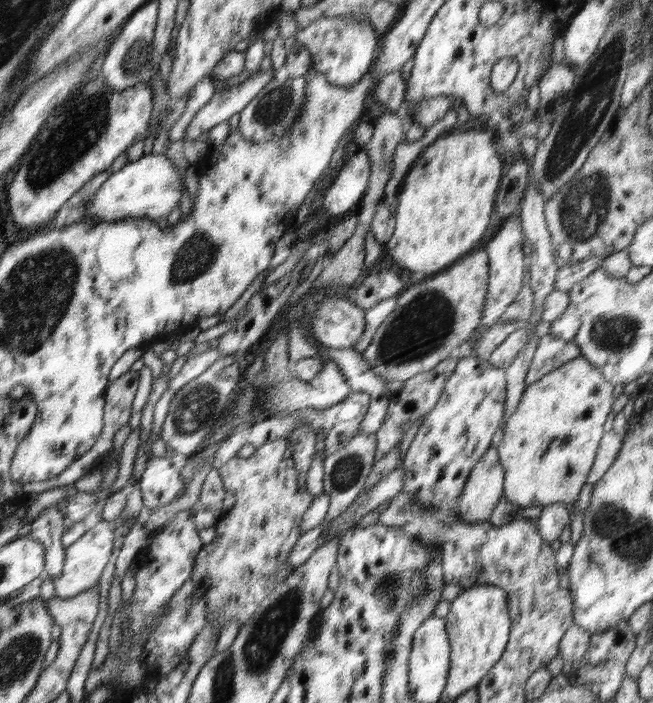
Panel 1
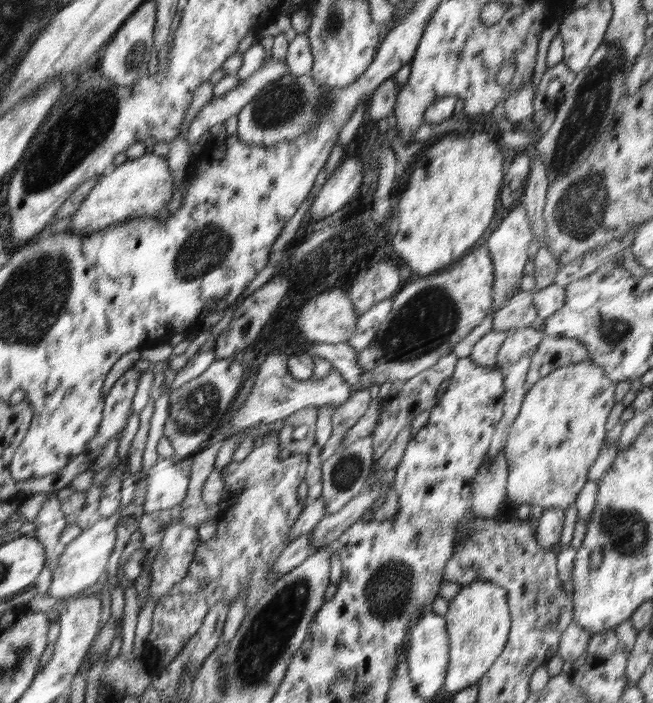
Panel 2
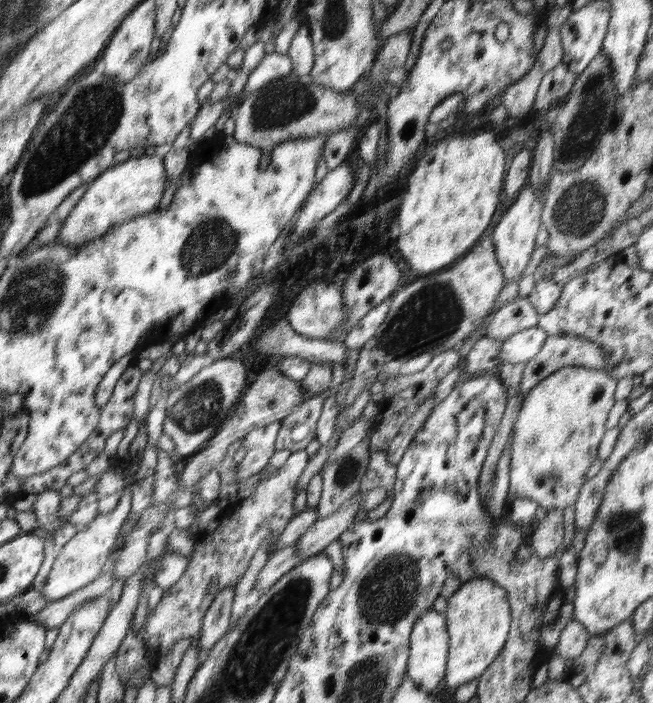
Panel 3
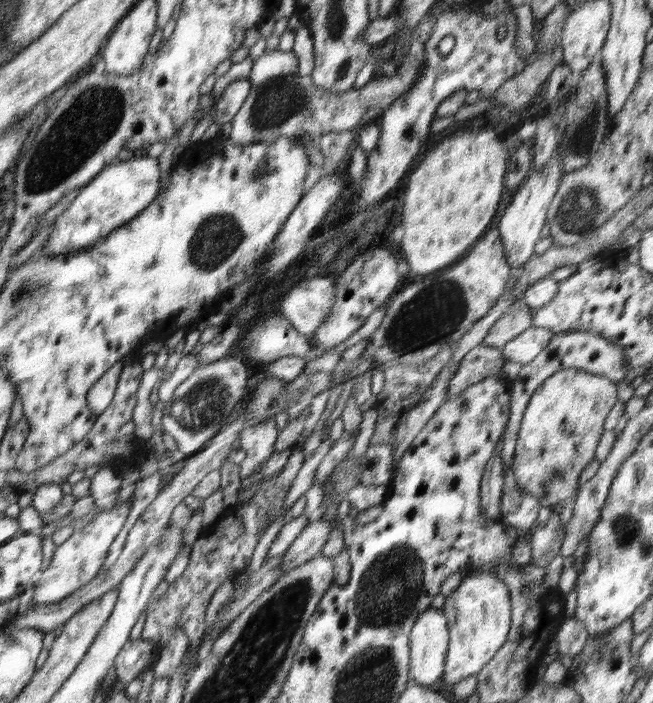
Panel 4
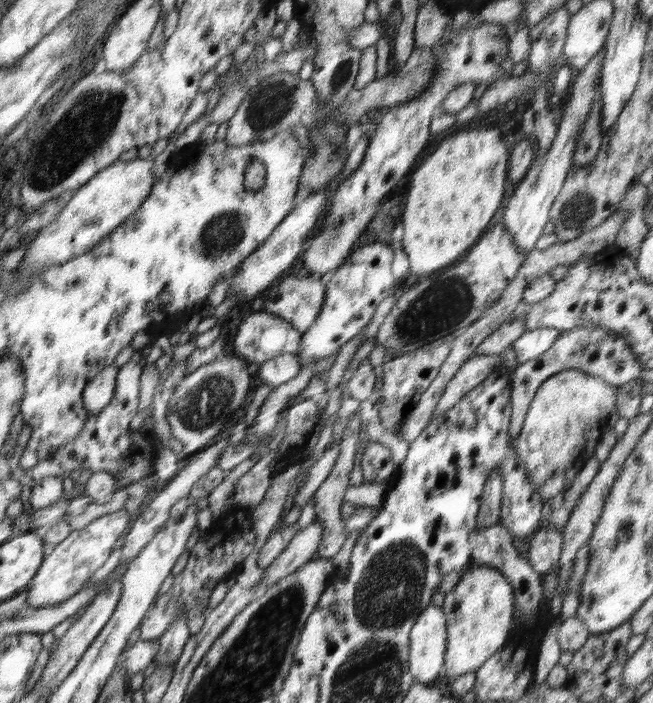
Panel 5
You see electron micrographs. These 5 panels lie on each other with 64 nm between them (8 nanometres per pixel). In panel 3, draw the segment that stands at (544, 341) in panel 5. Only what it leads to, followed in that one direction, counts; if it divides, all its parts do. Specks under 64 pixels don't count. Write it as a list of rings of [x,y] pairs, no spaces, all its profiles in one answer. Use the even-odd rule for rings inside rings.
[[[537,324],[530,328],[515,332],[501,346],[499,359],[504,366],[517,362],[528,362],[542,348],[549,334]]]

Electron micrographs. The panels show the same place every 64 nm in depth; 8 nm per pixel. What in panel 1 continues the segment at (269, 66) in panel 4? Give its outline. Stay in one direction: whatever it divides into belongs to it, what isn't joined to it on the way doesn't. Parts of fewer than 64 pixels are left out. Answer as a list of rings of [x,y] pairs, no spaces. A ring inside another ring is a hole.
[[[274,68],[267,72],[258,72],[254,77],[239,85],[232,85],[214,96],[196,112],[184,132],[184,140],[197,140],[206,130],[214,128],[216,124],[228,120],[240,112],[255,96],[258,91],[268,84],[277,74]]]

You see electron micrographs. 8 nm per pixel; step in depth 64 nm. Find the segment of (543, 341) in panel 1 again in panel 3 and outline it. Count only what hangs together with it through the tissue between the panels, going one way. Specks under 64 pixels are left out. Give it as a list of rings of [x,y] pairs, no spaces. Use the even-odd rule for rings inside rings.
[[[558,334],[549,336],[542,345],[542,348],[534,355],[534,358],[531,358],[524,367],[518,393],[519,399],[522,399],[522,404],[524,404],[523,398],[527,395],[527,392],[530,392],[538,382],[544,380],[544,378],[552,374],[555,370],[565,366],[605,370],[607,367],[607,360],[605,360],[605,352],[601,350],[599,344],[587,338],[582,338],[577,334]]]

